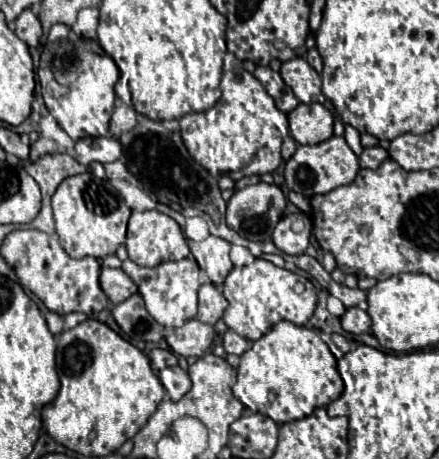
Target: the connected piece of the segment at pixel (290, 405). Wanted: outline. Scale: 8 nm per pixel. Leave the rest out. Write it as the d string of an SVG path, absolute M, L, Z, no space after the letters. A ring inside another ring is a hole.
M278 322L260 340L240 356L234 396L252 412L270 416L276 424L286 424L310 416L316 408L328 406L344 390L344 382L336 368L336 358L320 338L318 330ZM268 392L276 392L276 400L268 404Z

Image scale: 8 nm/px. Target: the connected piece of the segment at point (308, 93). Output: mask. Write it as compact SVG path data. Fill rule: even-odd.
M294 58L294 60L284 62L280 68L280 76L286 82L286 86L292 88L294 96L300 102L312 104L312 102L326 100L322 94L320 74L304 58Z

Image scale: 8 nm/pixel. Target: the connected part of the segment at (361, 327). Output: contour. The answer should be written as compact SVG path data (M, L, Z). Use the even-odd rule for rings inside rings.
M348 308L340 320L342 320L342 328L350 334L364 334L370 330L372 324L370 316L362 308Z

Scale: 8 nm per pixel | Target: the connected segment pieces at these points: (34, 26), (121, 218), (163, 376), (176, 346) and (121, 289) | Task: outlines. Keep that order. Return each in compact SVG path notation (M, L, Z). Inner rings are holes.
M28 8L24 10L18 18L16 18L16 36L26 42L28 46L38 46L40 36L42 36L42 28L40 28L40 20L36 18L36 14Z
M90 172L68 176L56 188L52 196L56 234L60 238L62 248L72 258L104 258L114 254L120 244L126 240L126 224L130 218L130 208L126 206L120 192L108 182L100 180Z
M180 366L164 368L158 376L160 376L160 382L164 384L164 388L172 400L180 400L190 390L190 376Z
M196 318L188 320L182 328L172 328L172 330L166 330L164 334L168 346L184 358L190 358L190 356L198 358L206 354L212 348L214 336L216 336L214 326L202 324Z
M102 268L100 284L102 284L102 290L106 292L106 296L110 298L110 302L114 306L124 302L126 298L130 298L132 294L138 292L138 286L120 268Z

